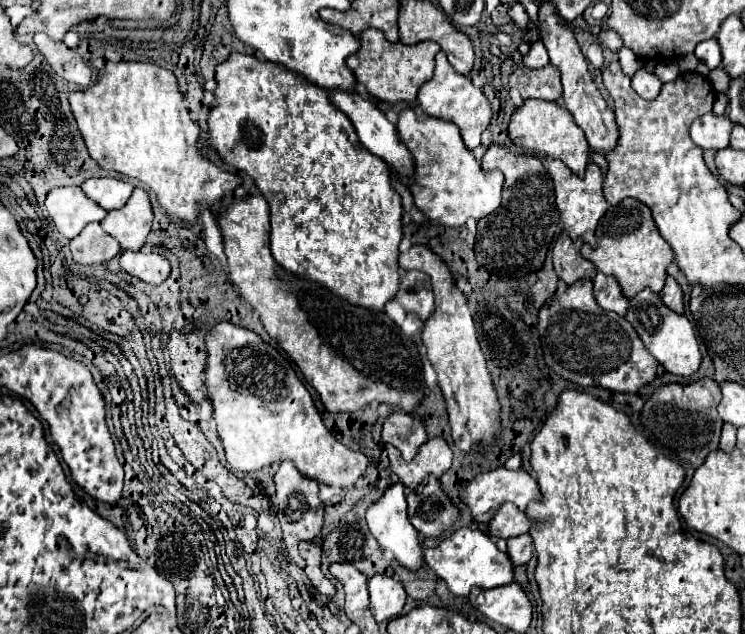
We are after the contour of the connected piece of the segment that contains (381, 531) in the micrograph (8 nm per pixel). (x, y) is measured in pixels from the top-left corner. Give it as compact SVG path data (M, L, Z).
M395 484L391 488L387 488L387 492L381 496L379 502L375 502L369 510L367 510L367 526L373 534L373 538L379 542L381 550L389 552L393 556L393 560L397 560L405 570L417 572L419 568L423 568L423 548L419 542L419 532L411 526L409 518L407 518L407 502L405 502L405 488L403 484Z

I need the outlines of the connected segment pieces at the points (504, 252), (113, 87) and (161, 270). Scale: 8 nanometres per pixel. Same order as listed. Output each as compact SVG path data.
M489 146L483 160L483 172L501 170L505 176L501 206L477 222L475 258L495 276L521 278L537 272L547 256L547 248L557 230L559 214L553 202L553 186L549 188L549 174L535 154L513 154L499 146Z
M107 60L100 73L101 77L93 86L71 92L69 102L89 156L93 156L103 170L115 170L141 180L157 194L157 202L167 212L189 222L197 220L199 208L211 208L215 200L219 200L225 192L233 192L241 184L237 174L223 172L203 154L199 146L199 126L191 120L183 94L179 92L177 78L169 70L147 62Z
M125 250L125 252L121 252L119 266L127 274L137 276L149 284L161 284L169 276L169 262L167 262L167 258L159 256L157 252Z

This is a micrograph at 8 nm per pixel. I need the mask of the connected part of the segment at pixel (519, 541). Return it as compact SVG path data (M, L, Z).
M521 534L515 538L507 540L507 554L513 560L515 566L519 564L527 564L531 554L533 554L533 540L529 534Z

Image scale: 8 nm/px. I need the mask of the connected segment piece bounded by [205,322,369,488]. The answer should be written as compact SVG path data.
M219 322L207 334L205 386L213 404L213 418L231 468L257 472L263 466L291 460L311 480L349 488L369 466L363 452L343 446L325 428L311 394L297 378L291 362L255 332Z

